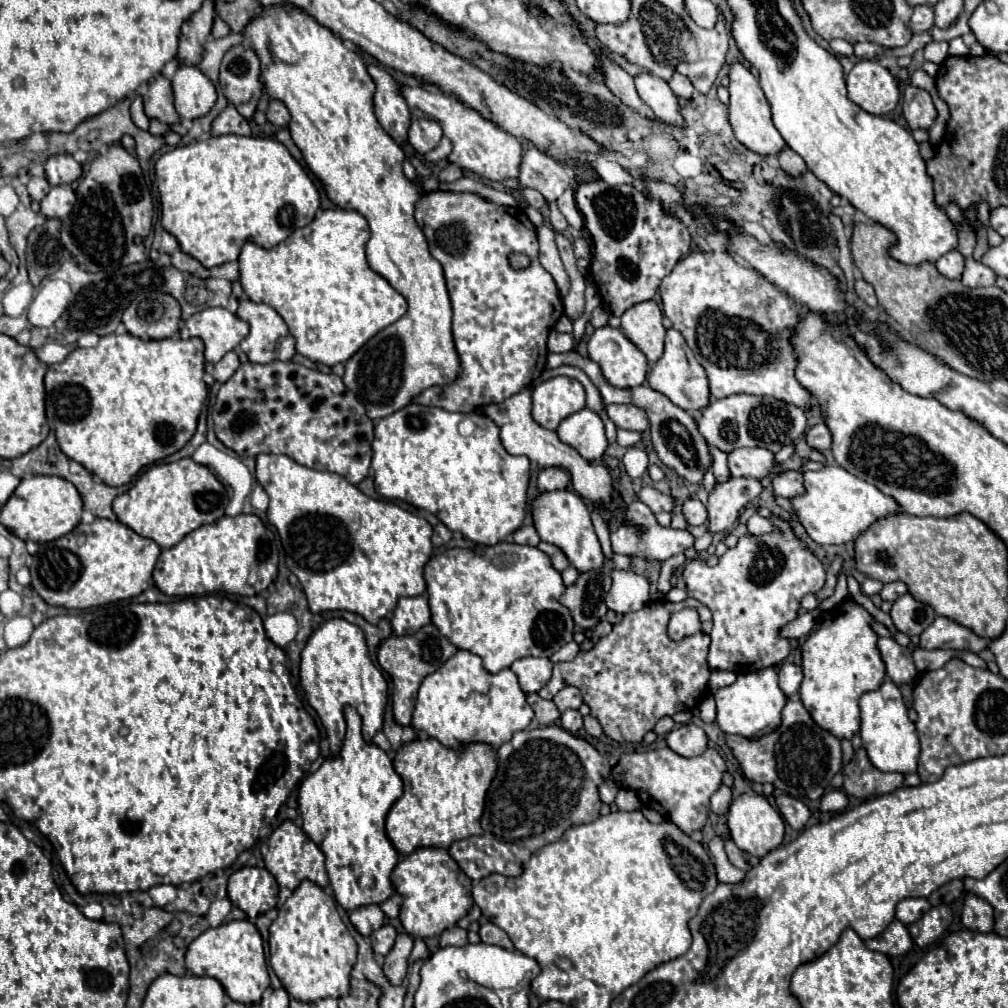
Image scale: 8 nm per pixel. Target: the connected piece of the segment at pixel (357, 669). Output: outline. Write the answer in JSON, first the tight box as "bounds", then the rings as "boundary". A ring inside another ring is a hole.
{"bounds":[300,618,388,758],"boundary":[[[332,618],[324,622],[318,630],[314,630],[312,638],[308,638],[306,648],[302,650],[300,684],[306,692],[308,704],[316,710],[326,728],[332,758],[338,756],[346,734],[346,706],[356,708],[356,712],[362,716],[366,742],[372,742],[374,734],[382,730],[388,704],[388,682],[382,672],[372,664],[364,642],[364,632],[358,626],[342,618]]]}

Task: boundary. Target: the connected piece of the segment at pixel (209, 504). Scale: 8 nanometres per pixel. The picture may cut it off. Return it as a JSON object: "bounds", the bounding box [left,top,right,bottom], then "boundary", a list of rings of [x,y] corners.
{"bounds":[114,458,228,548],"boundary":[[[182,458],[170,464],[150,466],[134,486],[114,498],[114,512],[122,524],[132,528],[136,534],[154,540],[160,548],[176,546],[188,532],[212,524],[224,516],[228,506],[228,492],[218,478],[202,464],[192,458]]]}

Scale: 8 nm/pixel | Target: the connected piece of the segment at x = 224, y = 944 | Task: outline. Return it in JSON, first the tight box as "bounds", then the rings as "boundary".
{"bounds":[186,920,270,1004],"boundary":[[[232,920],[218,928],[208,928],[186,950],[186,970],[196,976],[216,978],[226,994],[242,1004],[258,1002],[264,990],[270,986],[266,958],[262,950],[262,936],[258,928],[248,920]]]}

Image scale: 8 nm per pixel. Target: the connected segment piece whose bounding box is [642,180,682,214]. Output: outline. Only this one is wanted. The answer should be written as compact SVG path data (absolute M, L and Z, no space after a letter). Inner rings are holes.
M642 180L642 182L646 186L646 190L650 192L650 196L656 196L662 202L664 210L674 214L674 208L678 208L682 202L682 194L666 182L656 182L656 180Z

